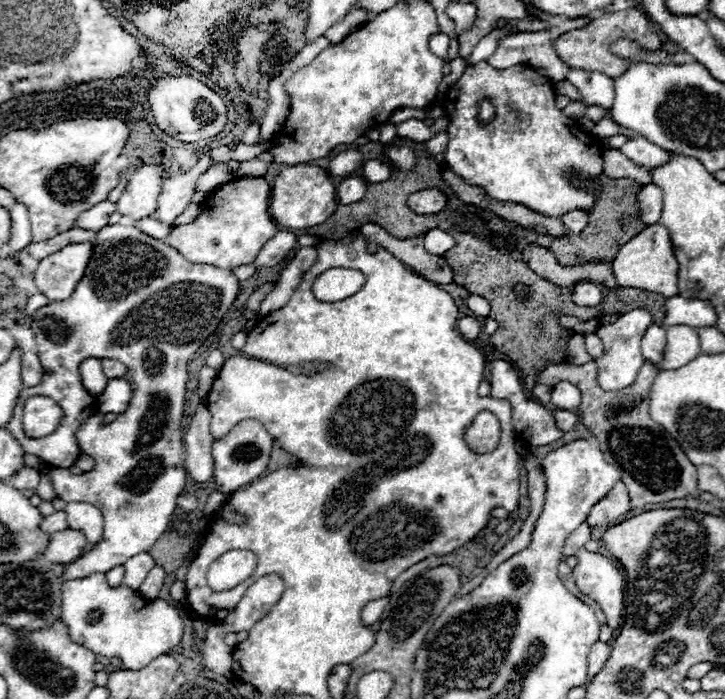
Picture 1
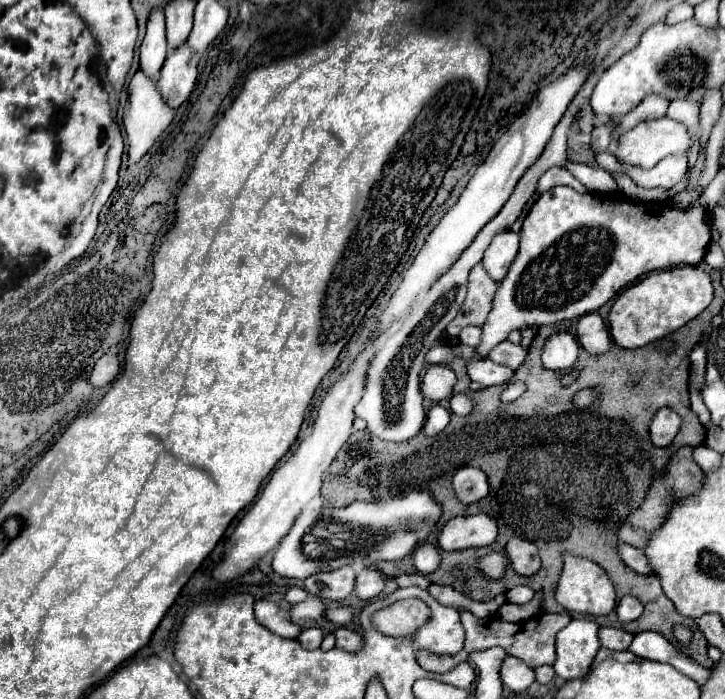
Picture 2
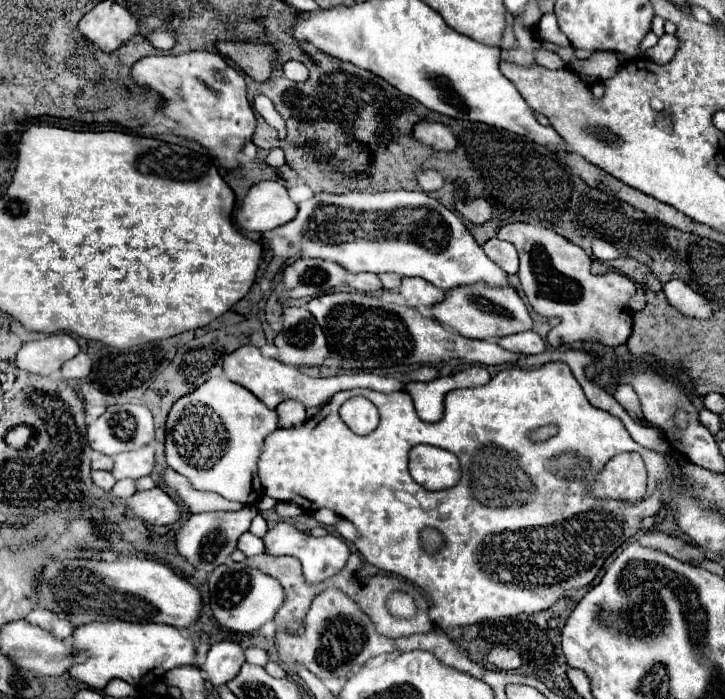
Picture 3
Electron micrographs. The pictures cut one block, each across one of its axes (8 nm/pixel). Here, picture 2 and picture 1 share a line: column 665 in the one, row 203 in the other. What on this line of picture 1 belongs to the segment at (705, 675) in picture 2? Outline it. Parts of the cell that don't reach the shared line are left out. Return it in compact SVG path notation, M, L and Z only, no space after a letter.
M656 184L642 186L638 194L638 208L640 208L640 222L652 226L660 220L662 214L662 190Z

